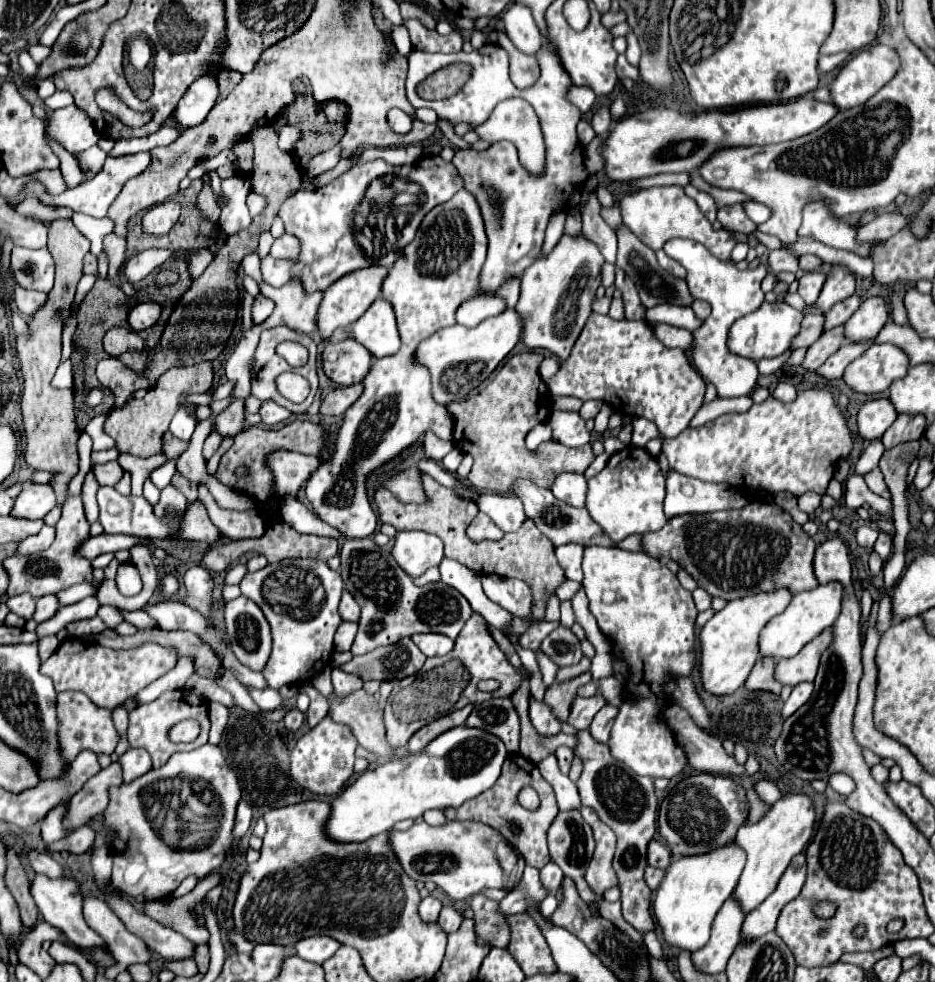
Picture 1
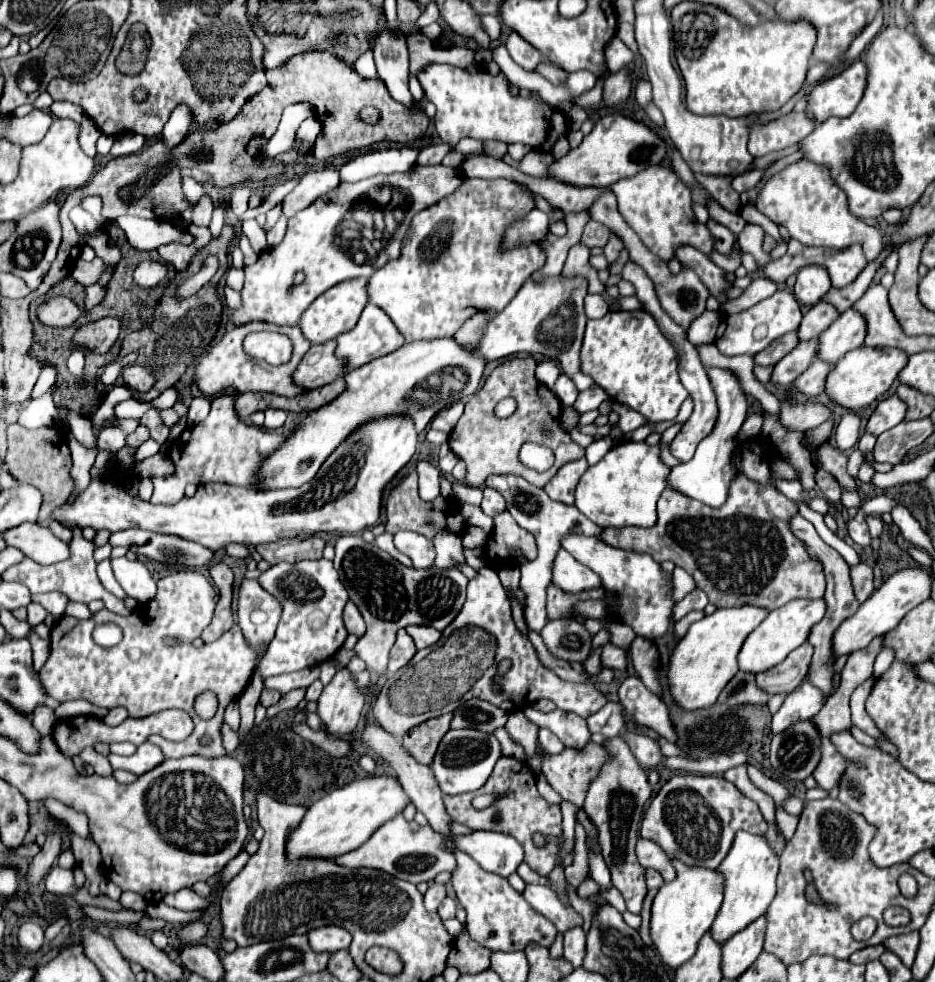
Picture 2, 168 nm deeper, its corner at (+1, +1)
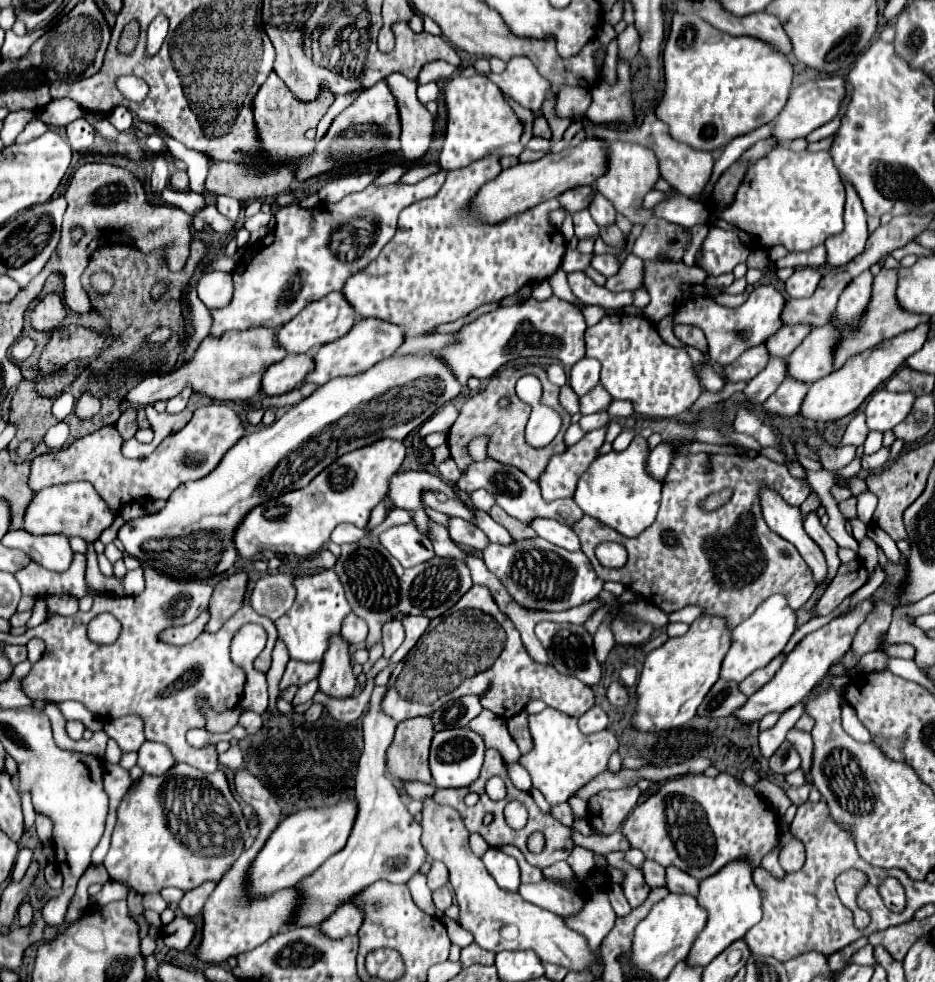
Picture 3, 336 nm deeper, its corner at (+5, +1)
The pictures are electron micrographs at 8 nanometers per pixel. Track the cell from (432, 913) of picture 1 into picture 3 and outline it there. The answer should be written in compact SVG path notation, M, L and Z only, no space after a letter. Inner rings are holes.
M432 862L432 870L428 874L428 888L434 892L448 882L448 870L442 862Z

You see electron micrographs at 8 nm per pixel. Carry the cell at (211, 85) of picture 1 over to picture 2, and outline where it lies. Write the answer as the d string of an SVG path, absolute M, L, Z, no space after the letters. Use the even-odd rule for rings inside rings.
M180 104L180 106L172 112L170 120L166 122L166 126L164 126L160 138L162 138L164 142L168 142L168 146L178 146L180 140L184 140L184 136L188 134L190 126L192 126L192 114L190 114L190 110L188 110L186 104Z

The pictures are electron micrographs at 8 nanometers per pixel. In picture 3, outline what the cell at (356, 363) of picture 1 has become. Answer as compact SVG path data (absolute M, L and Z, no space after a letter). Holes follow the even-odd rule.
M288 354L282 362L272 364L264 372L264 390L266 396L276 396L302 386L306 376L314 370L312 354Z

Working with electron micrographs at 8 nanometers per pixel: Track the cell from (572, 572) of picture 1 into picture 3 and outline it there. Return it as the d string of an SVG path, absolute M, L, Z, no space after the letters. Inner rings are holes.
M542 538L516 540L510 546L488 544L484 550L484 562L492 574L500 578L510 596L526 608L540 610L570 610L574 606L594 600L604 582L592 570L584 552L568 552L560 546L552 546Z

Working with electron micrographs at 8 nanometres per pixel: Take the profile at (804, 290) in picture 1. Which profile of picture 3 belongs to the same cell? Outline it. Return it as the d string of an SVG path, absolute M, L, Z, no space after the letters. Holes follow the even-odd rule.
M796 268L786 280L786 292L790 298L806 298L818 288L822 274L816 268Z

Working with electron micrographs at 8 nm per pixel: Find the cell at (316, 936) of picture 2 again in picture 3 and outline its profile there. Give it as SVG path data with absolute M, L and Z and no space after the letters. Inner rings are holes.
M346 904L338 908L330 918L326 918L318 928L326 938L336 940L344 936L356 936L360 922L362 922L360 910L356 910L352 904Z

